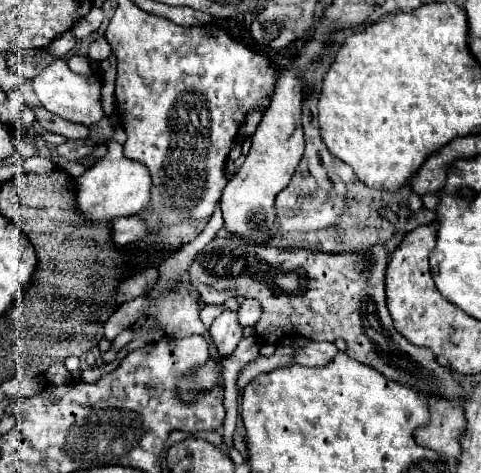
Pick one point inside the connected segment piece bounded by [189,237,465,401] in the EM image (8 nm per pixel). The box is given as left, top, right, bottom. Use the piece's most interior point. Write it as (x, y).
(322, 296)

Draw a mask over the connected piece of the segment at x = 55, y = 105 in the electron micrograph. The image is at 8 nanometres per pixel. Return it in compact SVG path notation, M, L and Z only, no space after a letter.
M55 59L51 65L47 65L35 79L33 79L33 89L41 101L41 105L67 119L67 121L75 121L75 123L83 123L83 125L93 125L103 117L101 111L101 75L89 75L89 77L79 77L75 75L69 65L63 59Z

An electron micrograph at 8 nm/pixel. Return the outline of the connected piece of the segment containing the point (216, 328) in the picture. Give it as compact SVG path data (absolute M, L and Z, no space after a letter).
M223 311L211 325L211 337L217 345L221 359L227 359L229 355L233 355L237 343L243 337L241 325L237 321L237 313L235 311Z

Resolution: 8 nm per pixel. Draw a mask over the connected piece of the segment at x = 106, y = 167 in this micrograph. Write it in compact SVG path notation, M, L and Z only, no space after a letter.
M111 139L107 155L89 167L83 175L75 177L75 205L77 211L91 221L111 221L123 215L135 215L149 203L151 175L149 171L123 155L123 147Z

